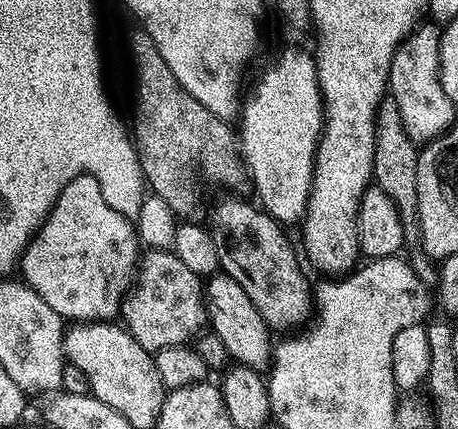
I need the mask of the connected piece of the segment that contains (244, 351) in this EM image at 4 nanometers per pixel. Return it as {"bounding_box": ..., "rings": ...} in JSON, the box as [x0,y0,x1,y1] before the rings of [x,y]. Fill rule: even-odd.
{"bounding_box":[205,274,272,370],"rings":[[[215,274],[205,281],[206,319],[209,327],[224,342],[231,361],[243,368],[266,370],[272,364],[272,329],[266,325],[264,318],[252,306],[252,298],[240,290],[240,286],[231,276]]]}

